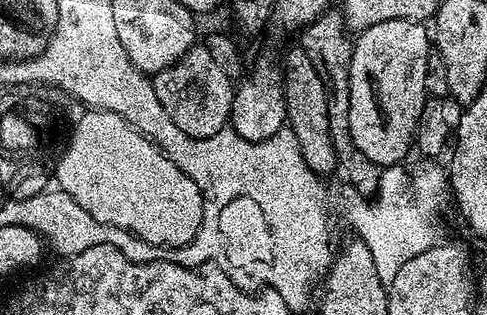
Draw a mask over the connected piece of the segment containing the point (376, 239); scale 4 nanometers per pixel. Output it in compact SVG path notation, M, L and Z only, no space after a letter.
M423 164L416 170L406 170L406 165L388 166L379 175L379 187L376 188L370 201L359 200L359 203L351 210L351 226L354 233L363 239L363 243L373 252L373 264L377 264L377 276L384 284L391 282L393 276L397 276L398 270L413 256L421 256L435 243L440 241L443 228L440 221L447 210L447 202L452 201L453 195L449 189L449 174L439 164Z

